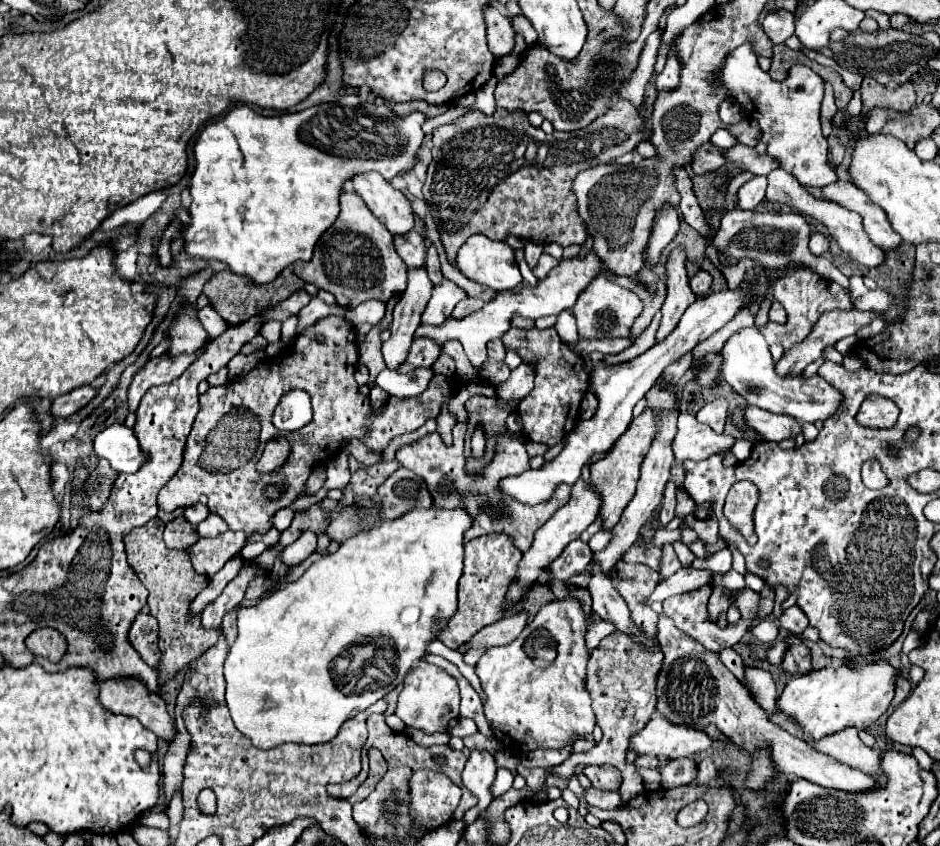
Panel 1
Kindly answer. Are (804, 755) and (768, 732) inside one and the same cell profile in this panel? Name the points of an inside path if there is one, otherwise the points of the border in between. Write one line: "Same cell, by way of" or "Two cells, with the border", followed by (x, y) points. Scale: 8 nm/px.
Same cell, by way of (785, 747)

